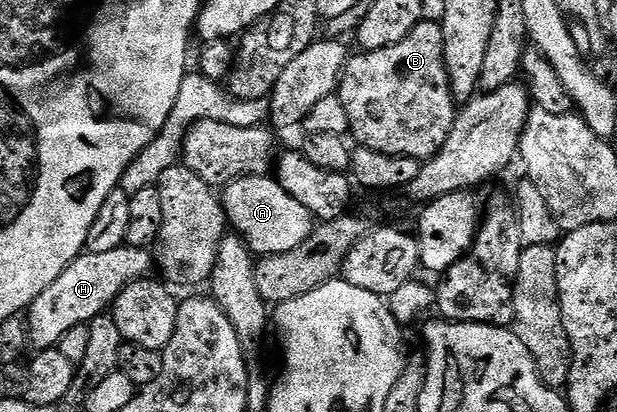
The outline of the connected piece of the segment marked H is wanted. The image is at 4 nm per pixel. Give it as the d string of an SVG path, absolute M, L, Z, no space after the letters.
M123 246L108 250L108 254L83 251L30 304L28 309L28 340L35 349L53 348L72 330L72 326L89 324L113 305L117 296L132 283L147 279L152 272L152 256L147 249Z

